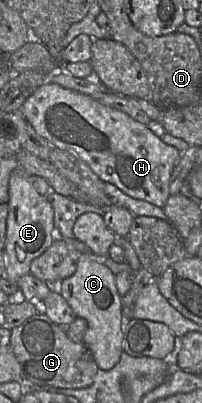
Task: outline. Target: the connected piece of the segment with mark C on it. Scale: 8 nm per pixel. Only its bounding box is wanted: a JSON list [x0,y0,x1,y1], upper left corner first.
[58,253,124,370]

